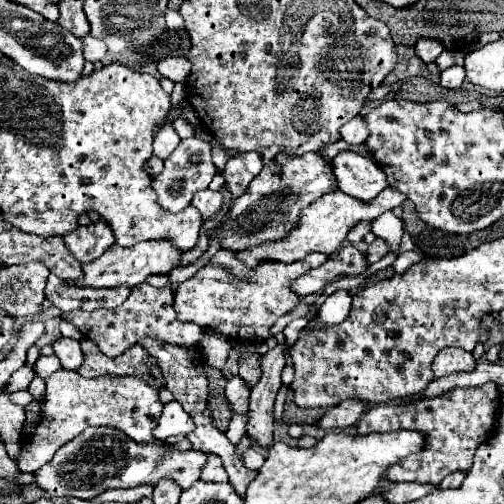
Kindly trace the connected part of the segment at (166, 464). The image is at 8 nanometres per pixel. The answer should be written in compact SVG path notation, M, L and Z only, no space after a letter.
M87 428L77 438L63 444L53 460L35 472L35 484L49 496L77 496L85 500L111 488L133 488L139 484L155 486L163 476L173 478L183 490L189 488L195 480L199 480L209 454L195 450L165 452L165 446L165 442L141 446L117 428Z

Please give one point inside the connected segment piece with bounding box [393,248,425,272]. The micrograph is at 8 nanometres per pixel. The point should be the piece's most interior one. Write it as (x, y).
(407, 259)

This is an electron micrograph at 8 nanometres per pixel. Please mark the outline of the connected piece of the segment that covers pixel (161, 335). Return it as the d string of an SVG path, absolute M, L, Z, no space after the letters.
M147 282L141 286L131 288L131 294L125 302L113 310L99 308L99 310L81 310L77 314L63 314L63 318L69 318L83 334L85 338L97 342L99 350L107 356L121 356L127 348L135 346L141 338L152 337L165 343L178 346L197 346L203 338L203 328L189 322L179 322L173 314L173 292L169 286L165 288L153 288Z

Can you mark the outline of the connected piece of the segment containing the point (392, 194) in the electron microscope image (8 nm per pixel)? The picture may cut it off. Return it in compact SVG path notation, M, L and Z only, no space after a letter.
M385 188L381 194L377 194L377 198L373 198L371 202L363 202L357 200L353 196L343 194L341 190L329 192L325 196L321 196L317 202L313 202L309 208L305 208L301 212L301 222L297 224L295 230L291 230L291 234L281 240L281 242L265 242L261 246L253 246L247 250L239 252L239 258L243 262L247 262L247 266L253 266L257 262L263 260L279 260L279 262L295 262L295 260L303 260L307 254L311 252L323 252L323 254L333 254L337 252L337 248L347 240L349 230L357 224L357 222L373 222L373 218L377 218L379 214L393 210L395 206L401 206L405 202L405 194L401 194L395 188Z

